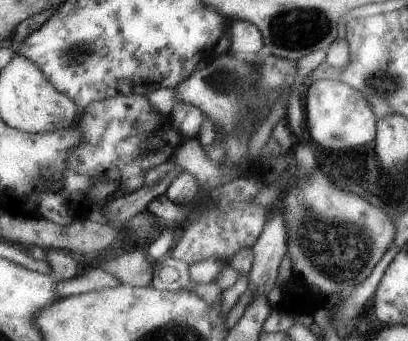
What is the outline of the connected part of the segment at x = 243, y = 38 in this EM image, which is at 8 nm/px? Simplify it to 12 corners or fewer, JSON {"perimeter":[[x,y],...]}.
{"perimeter":[[230,21],[229,51],[253,57],[264,35],[247,21]]}

